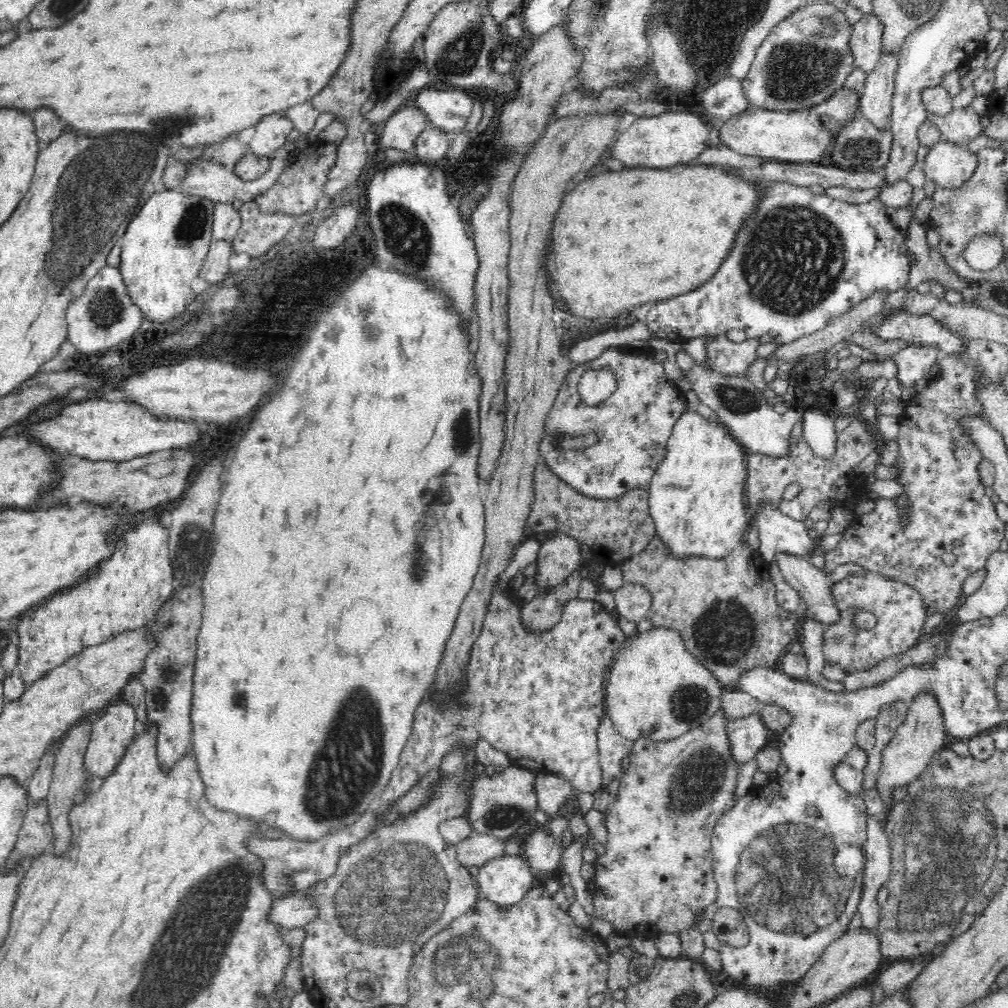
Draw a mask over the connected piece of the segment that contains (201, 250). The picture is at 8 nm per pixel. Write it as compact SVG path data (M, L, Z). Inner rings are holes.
M166 189L154 193L125 224L119 240L118 272L127 291L126 298L138 309L142 320L166 324L188 306L192 280L201 275L212 240L213 210L214 205L208 199Z

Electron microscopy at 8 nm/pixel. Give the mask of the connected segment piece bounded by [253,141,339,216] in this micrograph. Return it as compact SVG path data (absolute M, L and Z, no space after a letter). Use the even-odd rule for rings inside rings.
M316 142L310 144L307 149L288 154L288 166L280 174L280 177L262 194L255 196L254 203L258 205L258 211L262 214L292 214L292 216L304 216L315 210L316 203L325 196L325 188L329 181L329 174L334 168L338 158L336 144L323 144Z

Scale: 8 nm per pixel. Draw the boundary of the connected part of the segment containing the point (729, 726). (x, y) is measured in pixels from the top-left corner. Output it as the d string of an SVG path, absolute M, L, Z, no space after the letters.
M755 712L749 717L728 720L724 724L726 731L727 756L731 764L740 766L750 762L766 744L767 731L758 721Z

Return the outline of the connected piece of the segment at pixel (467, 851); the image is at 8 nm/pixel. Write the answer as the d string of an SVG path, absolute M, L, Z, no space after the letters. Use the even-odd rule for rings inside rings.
M474 833L452 845L456 860L463 867L482 866L487 859L504 855L506 841L489 834Z

